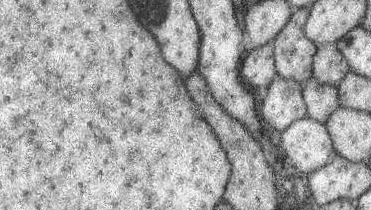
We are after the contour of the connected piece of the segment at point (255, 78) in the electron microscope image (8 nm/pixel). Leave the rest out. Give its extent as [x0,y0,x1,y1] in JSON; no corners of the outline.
[241,42,274,88]

